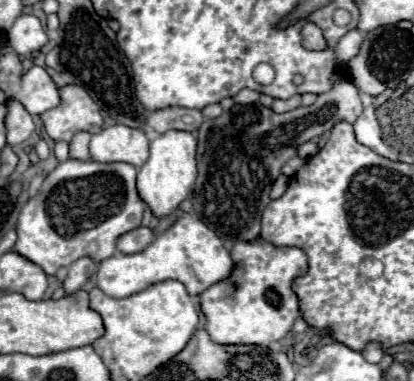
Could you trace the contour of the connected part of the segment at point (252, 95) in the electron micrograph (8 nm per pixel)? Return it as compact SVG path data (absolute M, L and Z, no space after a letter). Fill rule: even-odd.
M244 88L244 90L240 90L240 92L234 96L234 102L236 102L236 104L242 104L242 106L248 106L248 104L256 104L258 98L260 98L258 92Z

